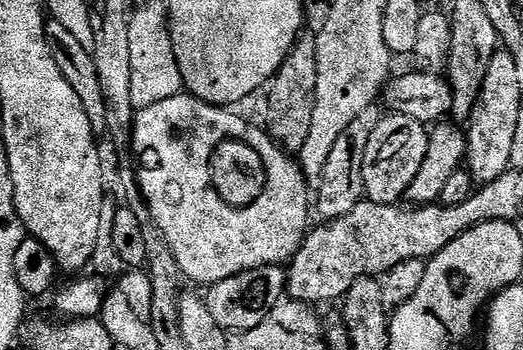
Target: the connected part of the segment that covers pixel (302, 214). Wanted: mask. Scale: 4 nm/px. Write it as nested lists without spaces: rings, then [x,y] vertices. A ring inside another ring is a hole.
[[[190,94],[165,98],[165,102],[156,102],[154,106],[140,108],[135,114],[135,125],[131,127],[130,151],[137,161],[139,189],[143,191],[153,222],[159,227],[159,232],[165,238],[169,250],[173,250],[173,258],[177,258],[180,273],[186,279],[188,276],[189,279],[203,284],[202,286],[216,284],[225,278],[233,278],[237,274],[266,264],[286,265],[298,252],[303,237],[309,231],[308,181],[304,180],[298,163],[284,152],[258,123],[255,124],[242,120],[230,107],[206,104],[204,100],[199,100]],[[223,136],[235,136],[243,138],[245,142],[251,142],[251,146],[259,150],[259,156],[267,160],[269,194],[265,196],[269,196],[269,200],[259,200],[259,204],[253,206],[251,210],[237,212],[223,206],[209,186],[207,168],[213,168],[211,148]]]

